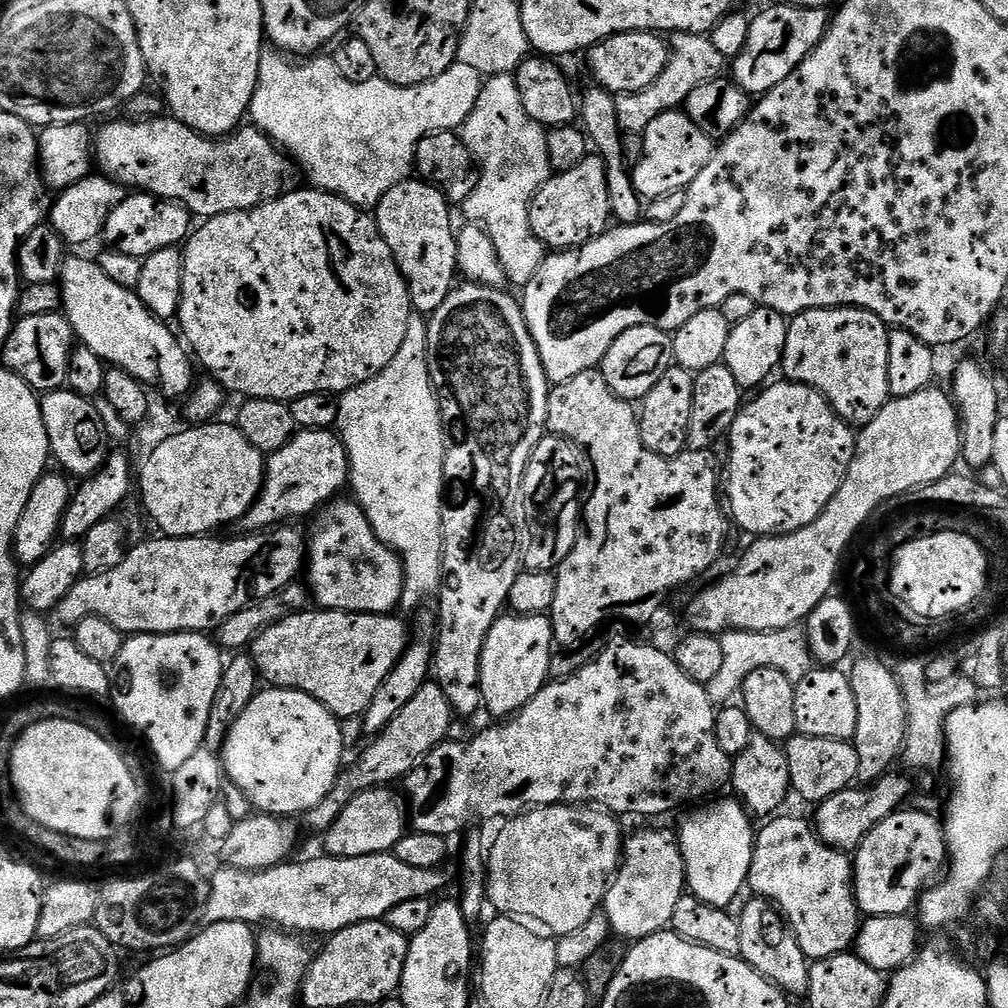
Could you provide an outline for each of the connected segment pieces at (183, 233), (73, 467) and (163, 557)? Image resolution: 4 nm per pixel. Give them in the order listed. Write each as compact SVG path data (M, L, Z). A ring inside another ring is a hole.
M140 190L127 195L118 210L114 210L104 227L103 239L109 240L112 243L109 245L115 251L143 258L163 248L183 245L193 228L194 217L188 207L179 200L162 200Z
M61 390L47 393L40 401L40 409L48 435L48 447L55 463L57 460L61 464L59 467L73 477L95 476L97 470L108 461L110 451L108 427L102 418L98 418L95 403L89 397L79 396L77 392Z
M280 526L275 530L240 534L237 540L212 540L216 538L211 535L186 538L161 535L159 539L141 539L137 548L136 545L129 547L126 558L118 566L114 566L114 570L106 570L97 576L84 576L73 586L70 594L66 594L66 598L62 598L62 602L56 605L54 616L68 626L75 626L87 616L106 618L110 626L118 626L118 630L128 636L169 636L175 632L207 633L238 614L238 610L247 608L253 603L255 596L263 598L281 592L299 577L296 576L299 572L301 575L306 564L306 536L296 526Z

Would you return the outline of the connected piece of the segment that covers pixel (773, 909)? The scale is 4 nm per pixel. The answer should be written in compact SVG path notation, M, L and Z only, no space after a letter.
M752 898L752 901L738 912L738 919L738 934L742 941L740 959L745 960L752 969L765 976L771 984L782 989L789 997L807 997L810 961L804 955L802 946L796 941L796 935L792 933L787 920L780 915L776 905L763 898Z

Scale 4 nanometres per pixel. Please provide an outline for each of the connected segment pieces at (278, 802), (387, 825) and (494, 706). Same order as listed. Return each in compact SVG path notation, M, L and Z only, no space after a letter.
M268 686L257 691L256 695L250 701L249 705L242 710L242 714L232 723L232 728L225 738L222 751L222 767L226 773L227 779L233 780L238 787L244 791L244 796L253 804L253 809L259 810L261 813L269 816L283 816L285 818L296 818L301 814L308 812L314 806L318 806L318 802L322 802L322 798L326 798L326 794L330 794L330 790L336 785L336 778L342 771L342 763L340 759L346 755L346 749L342 744L342 734L340 733L340 720L332 715L330 710L326 710L326 706L322 706L322 702L318 702L314 698L310 698L310 694L302 694L296 692L292 688L277 688Z
M388 786L360 792L338 814L338 818L323 833L323 851L334 858L362 858L370 854L391 853L398 841L409 831L410 809L405 797Z
M504 614L494 622L490 634L486 634L486 646L482 646L482 662L480 663L480 685L482 686L482 698L484 708L496 718L507 718L515 716L544 689L549 683L550 658L554 651L552 639L552 621L547 615L522 616L519 614Z

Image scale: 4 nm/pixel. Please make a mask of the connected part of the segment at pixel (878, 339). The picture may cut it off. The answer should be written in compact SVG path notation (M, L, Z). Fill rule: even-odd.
M807 308L804 312L799 312L796 316L788 320L788 333L786 334L786 346L784 347L784 359L782 361L782 372L785 372L787 379L794 384L805 384L818 394L826 398L828 405L842 417L846 423L853 426L863 426L868 424L882 411L890 399L890 382L886 374L886 362L890 358L890 346L888 345L888 334L890 328L884 321L874 314L870 314L864 308Z

